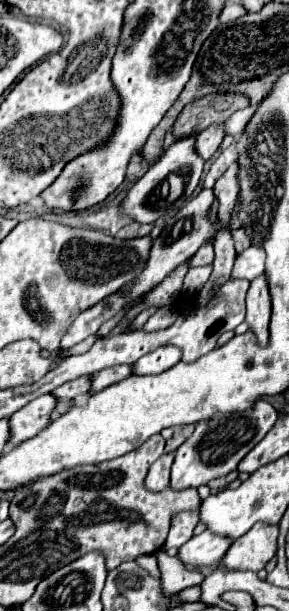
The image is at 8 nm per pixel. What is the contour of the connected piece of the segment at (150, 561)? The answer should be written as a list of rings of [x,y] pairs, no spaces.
[[[156,553],[152,555],[144,555],[144,557],[138,557],[136,559],[138,563],[140,563],[140,567],[144,567],[144,569],[148,569],[148,571],[152,571],[156,577],[160,577],[160,571],[158,571]]]

